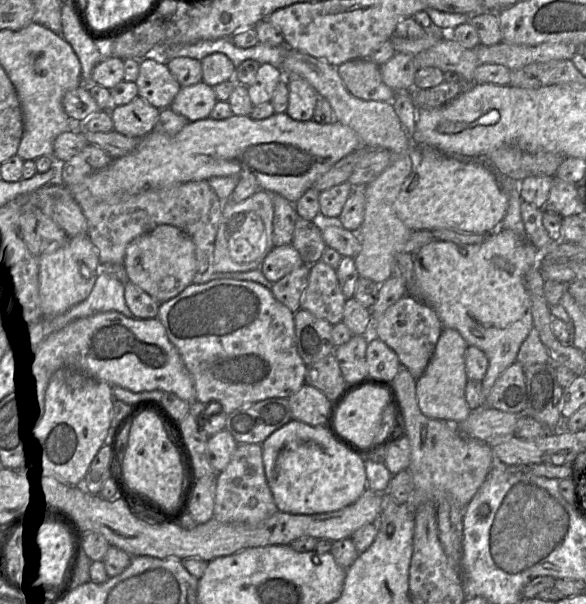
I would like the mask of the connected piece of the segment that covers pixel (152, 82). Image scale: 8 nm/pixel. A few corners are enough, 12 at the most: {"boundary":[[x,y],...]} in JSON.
{"boundary":[[158,55],[139,62],[138,97],[170,108],[181,86]]}

